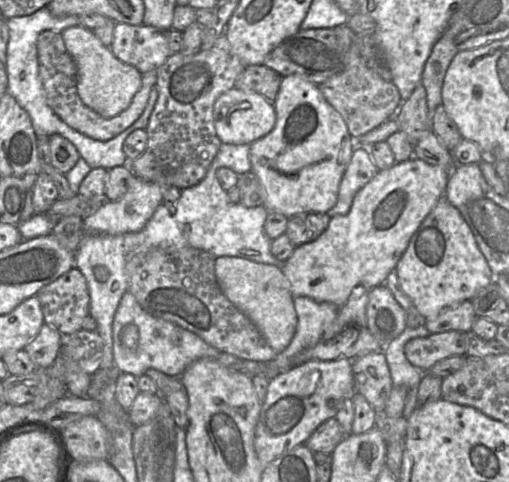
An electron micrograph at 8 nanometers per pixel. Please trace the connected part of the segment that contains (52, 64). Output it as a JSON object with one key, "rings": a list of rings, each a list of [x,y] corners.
{"rings":[[[50,30],[41,32],[37,38],[37,56],[39,76],[50,108],[68,126],[99,141],[107,141],[114,138],[130,127],[141,116],[150,91],[157,81],[157,69],[143,73],[141,86],[134,95],[130,105],[117,116],[104,118],[86,106],[78,95],[78,69],[65,47],[61,33]]]}

